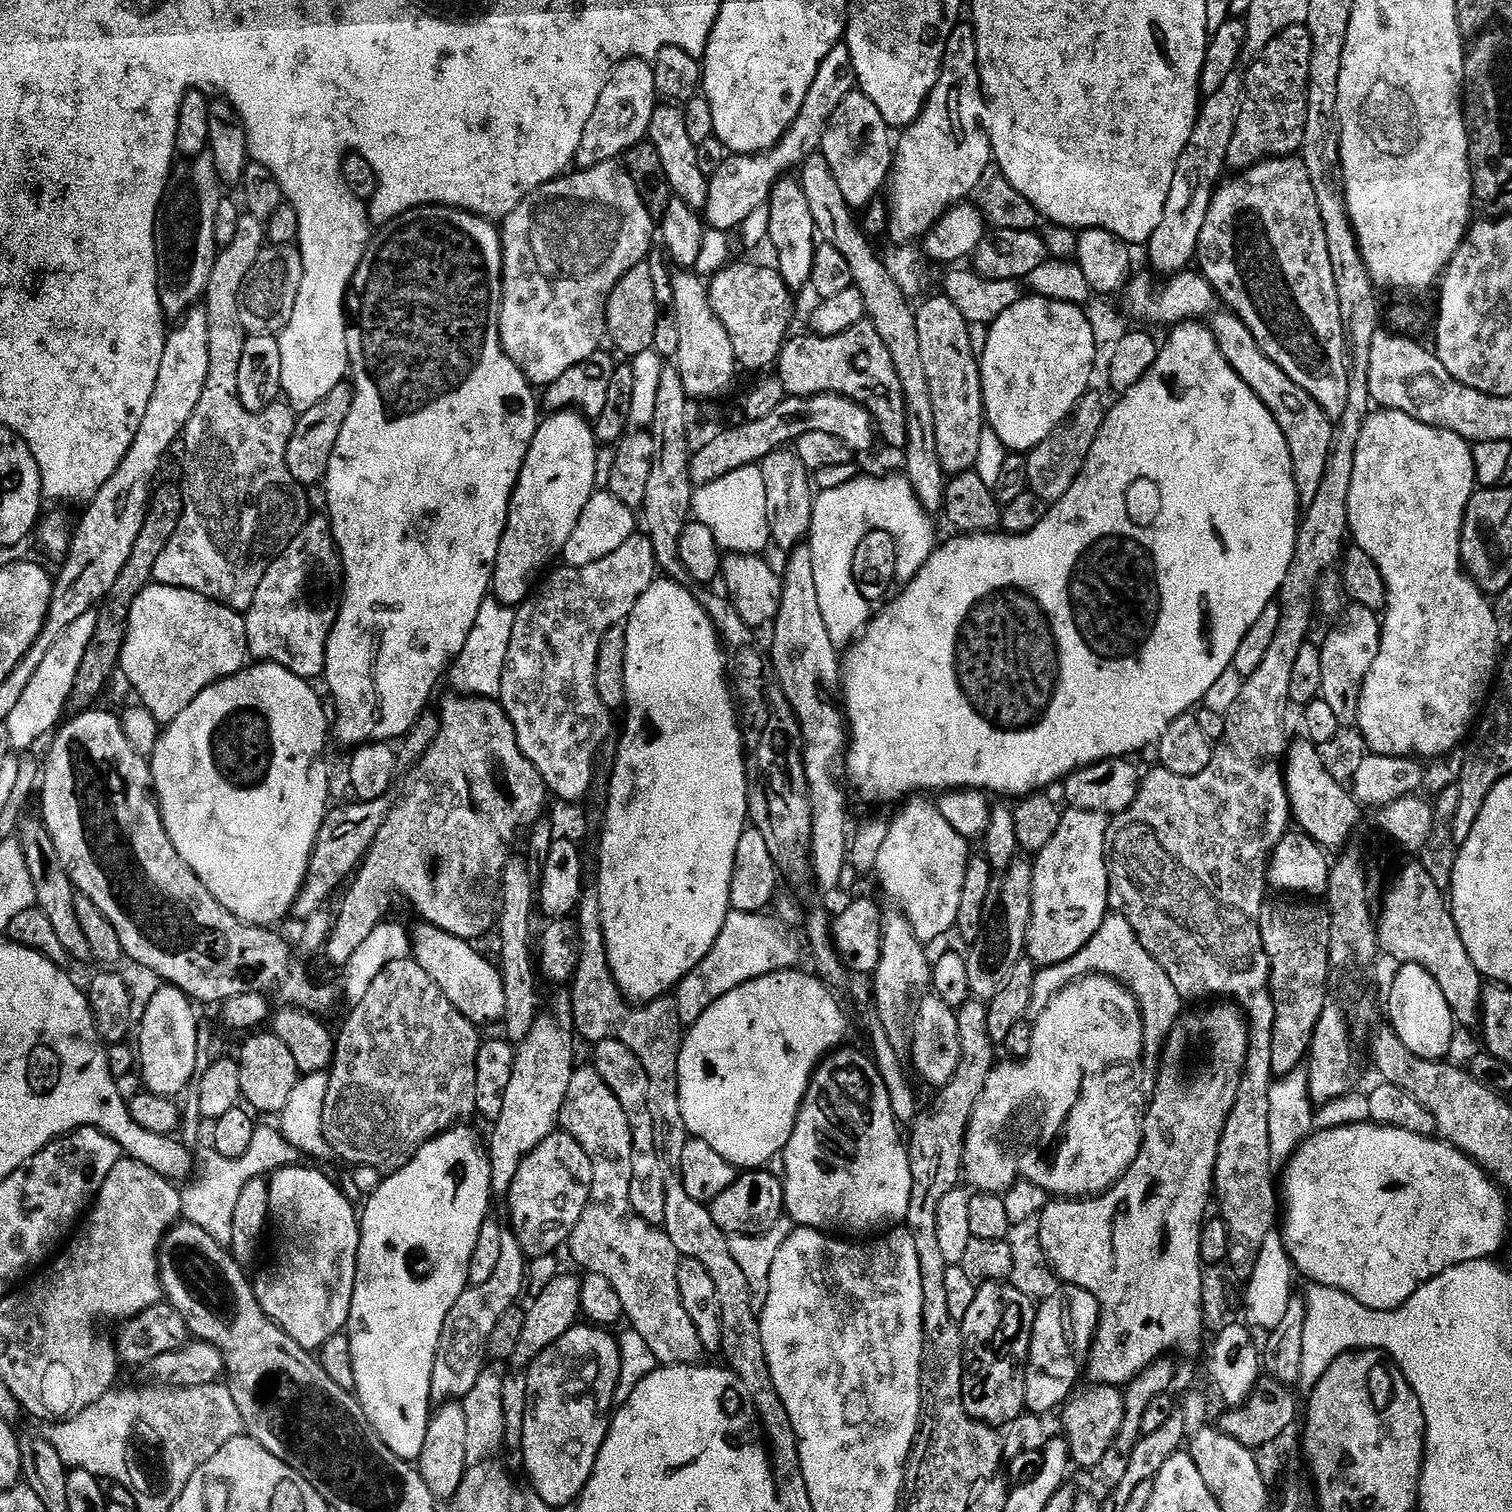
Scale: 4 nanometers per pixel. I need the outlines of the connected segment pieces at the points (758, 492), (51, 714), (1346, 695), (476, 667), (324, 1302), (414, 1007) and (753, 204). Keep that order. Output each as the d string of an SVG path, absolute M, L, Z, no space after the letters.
M759 465L743 467L714 482L699 485L693 491L692 511L697 523L706 526L727 553L759 555L771 543L766 484Z
M92 614L74 622L68 627L66 634L62 634L54 650L46 654L42 666L38 666L38 674L30 678L30 686L26 686L26 691L22 694L18 706L14 706L14 711L6 721L13 749L34 747L44 735L47 737L61 723L60 715L68 708L70 690L74 686L74 674L78 674L78 666L82 666L82 654L86 654L90 646L90 638L94 634L95 625L96 616Z
M1349 603L1335 621L1336 629L1319 645L1322 654L1322 690L1320 699L1334 710L1338 722L1345 729L1357 727L1358 706L1362 702L1362 688L1374 658L1380 653L1381 617L1374 609Z
M489 598L482 602L478 618L474 618L474 630L470 630L470 638L466 638L466 646L462 646L446 673L447 683L452 683L459 695L499 697L515 617L515 611L501 600Z
M293 1166L290 1168L281 1168L268 1180L268 1189L270 1190L270 1217L271 1227L276 1227L276 1241L272 1244L272 1261L265 1266L260 1272L260 1277L255 1277L254 1287L256 1297L262 1306L262 1310L266 1313L269 1320L274 1324L279 1324L280 1329L290 1338L294 1338L294 1342L298 1342L298 1346L309 1350L318 1350L326 1342L326 1338L330 1338L334 1334L344 1332L348 1315L352 1309L352 1299L354 1298L354 1282L356 1281L356 1263L358 1262L358 1246L360 1245L360 1222L358 1212L354 1209L353 1201L347 1200L343 1192L340 1191L337 1181L331 1180L328 1176L323 1176L316 1168L304 1168L305 1166Z
M412 958L390 962L370 982L366 998L351 1011L334 1040L322 1126L337 1157L349 1160L352 1166L364 1165L391 1174L406 1167L426 1142L477 1115L476 1059L482 1036L476 1033L477 1025L454 1010L454 1002L438 990L438 982Z
M841 42L834 46L834 50L830 50L830 54L822 62L822 66L818 70L818 78L814 78L814 86L810 86L810 94L806 94L806 102L802 106L802 110L798 114L798 118L792 123L788 133L785 134L783 140L769 148L766 154L732 154L724 160L716 168L716 173L711 173L708 181L708 198L706 206L702 209L703 219L706 221L709 229L716 229L725 233L731 233L731 228L739 229L746 222L746 218L754 213L758 207L762 207L769 203L772 196L772 187L776 184L776 179L783 172L799 169L804 161L811 156L817 155L820 151L820 143L826 134L826 126L828 120L834 114L834 110L838 110L838 106L842 106L842 98L846 98L852 92L857 91L856 71L854 70L854 62L851 58L851 52L847 43Z

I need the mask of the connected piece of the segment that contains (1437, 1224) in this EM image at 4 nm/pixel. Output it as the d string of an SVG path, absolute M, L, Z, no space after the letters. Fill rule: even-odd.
M1371 1122L1344 1125L1341 1128L1325 1128L1309 1136L1297 1148L1283 1172L1282 1204L1283 1207L1285 1204L1288 1209L1285 1212L1283 1209L1282 1212L1282 1235L1293 1269L1299 1275L1301 1272L1312 1284L1321 1284L1323 1288L1333 1288L1350 1294L1350 1298L1354 1302L1358 1302L1370 1310L1389 1312L1400 1308L1423 1284L1430 1282L1438 1274L1442 1274L1462 1262L1474 1262L1495 1257L1497 1255L1495 1252L1504 1244L1504 1231L1508 1228L1509 1201L1500 1185L1484 1169L1479 1168L1466 1153L1458 1151L1453 1144L1439 1138L1410 1134L1410 1130L1387 1128Z

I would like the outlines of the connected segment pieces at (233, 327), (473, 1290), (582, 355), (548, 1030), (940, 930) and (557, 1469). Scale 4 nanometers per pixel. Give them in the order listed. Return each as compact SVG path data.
M244 214L244 217L236 226L236 237L229 242L228 249L225 252L223 249L217 255L216 265L210 274L210 282L206 293L206 307L208 309L208 321L210 322L210 374L206 380L206 390L202 390L202 402L198 402L198 410L194 410L190 422L184 428L182 437L182 445L184 444L185 450L188 451L188 465L184 468L184 484L182 483L184 513L178 522L178 530L174 534L174 538L170 538L166 550L162 550L162 558L158 558L158 566L154 566L154 574L152 575L153 581L157 584L194 590L198 594L202 594L211 600L217 600L218 603L233 608L241 614L247 613L248 608L254 602L254 594L258 594L258 586L262 586L262 578L266 578L266 570L284 553L286 546L290 546L290 542L294 542L294 538L308 525L309 519L314 512L314 509L308 505L308 496L304 493L307 492L305 485L297 482L294 474L290 474L290 466L286 462L286 450L292 437L292 431L296 429L297 413L288 406L283 406L283 408L273 406L265 410L265 412L248 412L242 406L238 394L238 362L242 362L242 346L246 339L246 333L240 321L240 294L244 291L244 284L248 280L250 270L256 265L256 260L265 246L265 225L257 217Z
M505 1230L502 1234L502 1251L494 1275L487 1282L465 1288L462 1298L454 1302L454 1310L450 1310L446 1318L432 1375L433 1405L463 1401L464 1396L474 1390L474 1382L478 1382L478 1378L486 1371L484 1360L489 1359L490 1334L494 1334L498 1318L502 1318L506 1310L513 1308L520 1291L525 1291L528 1266L529 1261L522 1246L518 1244L518 1238L510 1230Z
M607 160L593 168L572 170L567 174L543 184L538 190L534 190L512 212L503 217L502 239L504 241L504 297L502 298L502 314L500 315L500 337L506 354L522 370L522 374L533 386L547 386L558 382L566 370L578 366L582 362L591 360L595 352L601 351L606 340L606 325L604 315L610 294L614 286L634 266L645 263L649 259L652 248L652 236L654 240L654 217L644 205L644 200L638 194L638 186L634 186L634 178L624 168L623 163Z
M560 990L552 1000L549 1012L541 1011L530 1034L516 1048L514 1070L510 1074L510 1086L506 1086L506 1099L502 1102L502 1114L495 1121L492 1144L487 1145L488 1161L492 1171L492 1191L497 1197L507 1197L514 1176L524 1159L546 1138L557 1131L562 1102L566 1102L566 1090L570 1090L570 1078L578 1067L576 1040L572 1022L572 997Z
M909 799L903 805L905 808L896 817L891 817L889 834L886 835L886 842L878 853L878 862L874 871L874 876L880 879L885 894L896 903L893 905L903 912L914 934L925 946L931 945L931 940L936 940L939 936L946 935L948 931L951 933L955 929L958 905L962 903L962 886L966 883L966 866L970 859L969 841L958 834L958 831L943 818L937 805L932 800L931 802L928 800L931 799Z
M577 1326L570 1329L566 1334L562 1334L562 1338L558 1338L556 1344L552 1344L546 1350L542 1350L542 1354L538 1354L538 1358L534 1358L526 1369L528 1375L528 1405L524 1408L524 1429L520 1432L520 1452L524 1455L524 1472L528 1475L528 1480L532 1483L535 1499L546 1502L546 1506L550 1506L553 1510L560 1508L571 1509L573 1505L579 1501L580 1496L584 1493L584 1488L590 1482L590 1478L594 1474L594 1466L598 1454L602 1450L602 1442L606 1442L606 1434L610 1423L610 1413L614 1408L616 1398L616 1387L620 1381L620 1373L622 1371L622 1348L616 1340L611 1336L611 1331L605 1330L600 1326Z

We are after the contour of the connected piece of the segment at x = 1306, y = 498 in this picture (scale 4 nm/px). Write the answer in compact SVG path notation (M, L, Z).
M1199 271L1180 272L1177 276L1165 279L1159 288L1148 276L1133 275L1131 284L1126 289L1128 296L1127 311L1133 316L1141 316L1152 324L1168 324L1175 326L1185 322L1206 322L1211 328L1218 348L1226 358L1226 362L1254 390L1256 397L1274 414L1274 422L1278 422L1278 430L1286 438L1290 446L1290 458L1294 466L1294 482L1298 486L1298 498L1301 505L1307 506L1317 497L1318 486L1326 473L1327 459L1330 456L1330 442L1334 421L1318 406L1318 402L1294 378L1290 378L1272 361L1258 346L1254 334L1222 303L1213 290L1212 285L1204 279Z

